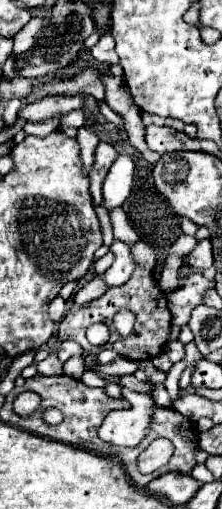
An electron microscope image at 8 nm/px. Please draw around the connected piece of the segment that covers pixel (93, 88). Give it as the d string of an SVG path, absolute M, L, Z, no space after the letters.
M87 68L81 74L77 74L75 78L67 78L67 80L55 80L49 84L41 84L31 96L27 96L23 100L23 104L29 104L37 98L43 98L47 94L69 94L69 96L77 96L77 94L91 94L97 100L103 100L105 96L105 86L101 82L101 72L95 68Z

